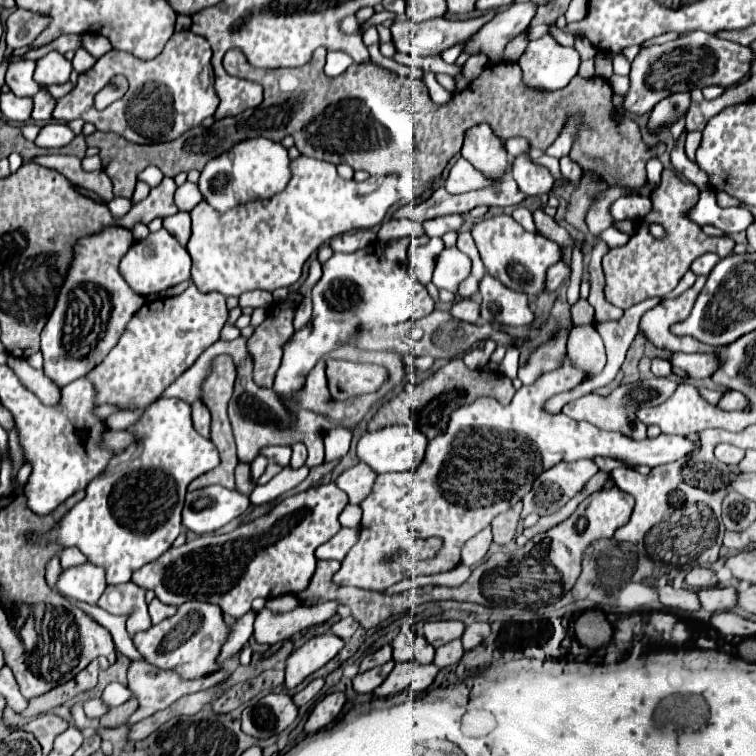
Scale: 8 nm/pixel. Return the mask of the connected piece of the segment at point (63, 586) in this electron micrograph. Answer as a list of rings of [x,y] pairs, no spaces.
[[[82,563],[70,569],[62,569],[56,581],[56,589],[66,597],[94,605],[102,595],[102,591],[106,589],[104,571],[102,567],[92,563]]]

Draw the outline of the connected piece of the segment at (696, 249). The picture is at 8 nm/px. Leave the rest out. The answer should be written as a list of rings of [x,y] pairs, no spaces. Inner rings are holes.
[[[670,169],[662,171],[662,181],[660,185],[650,193],[652,201],[652,211],[636,223],[636,231],[630,237],[630,241],[624,247],[610,249],[604,259],[602,267],[606,273],[606,299],[620,307],[628,309],[638,301],[644,301],[648,297],[662,297],[670,293],[680,277],[690,269],[690,263],[704,255],[704,253],[716,253],[718,257],[726,257],[734,249],[734,241],[728,235],[722,237],[708,237],[698,223],[694,223],[688,217],[688,211],[696,205],[698,201],[698,187],[680,175],[676,175]],[[650,223],[658,223],[664,227],[666,235],[662,239],[656,239],[648,227]]]

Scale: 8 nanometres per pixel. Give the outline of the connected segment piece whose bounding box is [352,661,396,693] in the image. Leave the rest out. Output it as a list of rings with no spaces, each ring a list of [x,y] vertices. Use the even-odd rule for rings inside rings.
[[[388,661],[380,667],[374,667],[370,671],[364,671],[364,673],[358,673],[354,679],[352,679],[352,687],[356,693],[372,693],[384,679],[386,675],[392,671],[396,663],[394,661]]]

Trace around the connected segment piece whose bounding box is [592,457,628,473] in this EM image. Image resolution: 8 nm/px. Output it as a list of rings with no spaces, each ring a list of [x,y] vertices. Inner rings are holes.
[[[594,457],[592,461],[594,461],[594,463],[596,463],[596,467],[598,467],[600,471],[604,471],[604,473],[610,473],[610,471],[612,471],[612,469],[616,469],[616,467],[628,467],[624,461],[610,459],[610,457]]]

